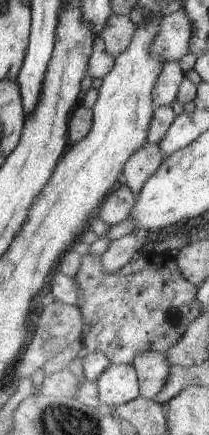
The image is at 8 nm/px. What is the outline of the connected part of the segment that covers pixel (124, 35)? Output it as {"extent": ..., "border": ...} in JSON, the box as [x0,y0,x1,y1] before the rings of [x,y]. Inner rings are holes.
{"extent":[100,16,136,57],"border":[[[110,16],[106,28],[100,36],[104,42],[104,50],[114,57],[118,56],[120,52],[124,52],[131,44],[136,28],[136,24],[130,20],[129,16]]]}

